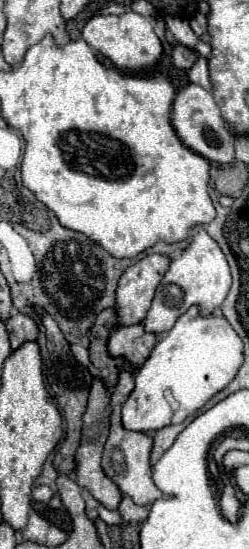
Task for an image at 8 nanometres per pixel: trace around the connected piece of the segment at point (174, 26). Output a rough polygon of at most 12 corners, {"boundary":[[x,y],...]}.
{"boundary":[[167,17],[167,27],[179,45],[211,53],[209,43],[199,41],[185,19]]}

